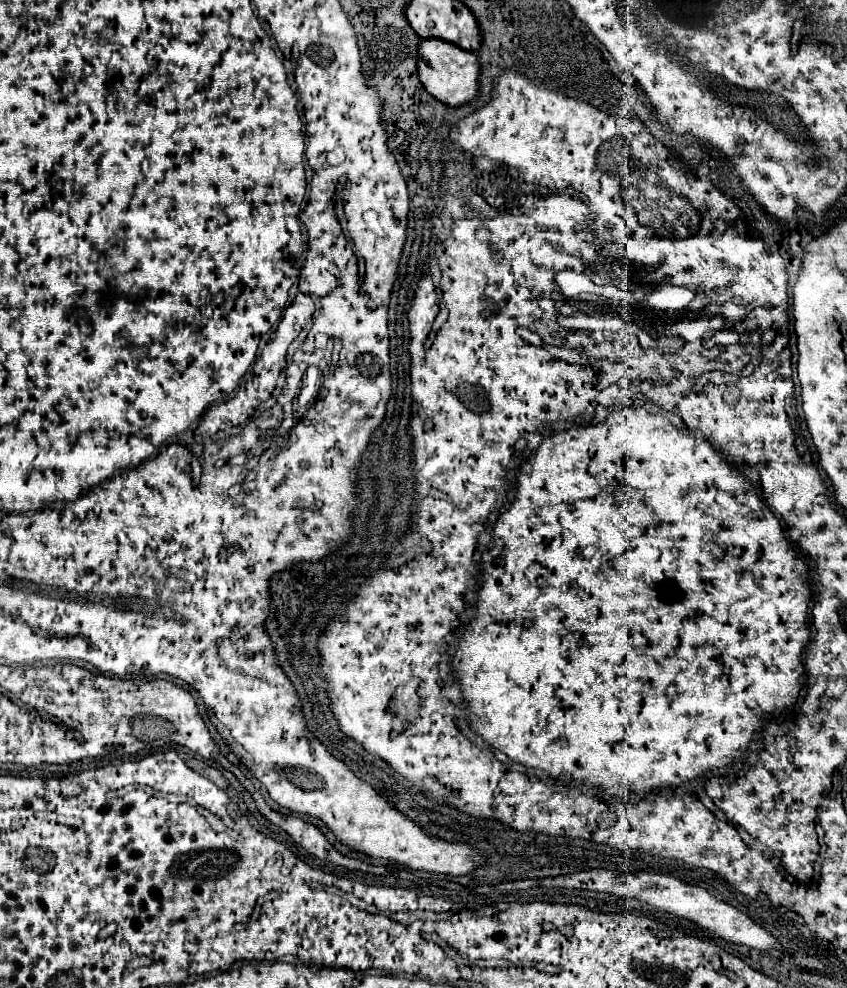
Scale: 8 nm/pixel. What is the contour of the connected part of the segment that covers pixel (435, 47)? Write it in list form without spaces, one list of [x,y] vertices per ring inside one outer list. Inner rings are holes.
[[[422,39],[418,53],[420,53],[418,75],[422,79],[422,85],[438,101],[442,101],[448,107],[462,107],[478,95],[482,71],[480,71],[476,53],[470,53],[446,41],[434,41],[434,39]]]

